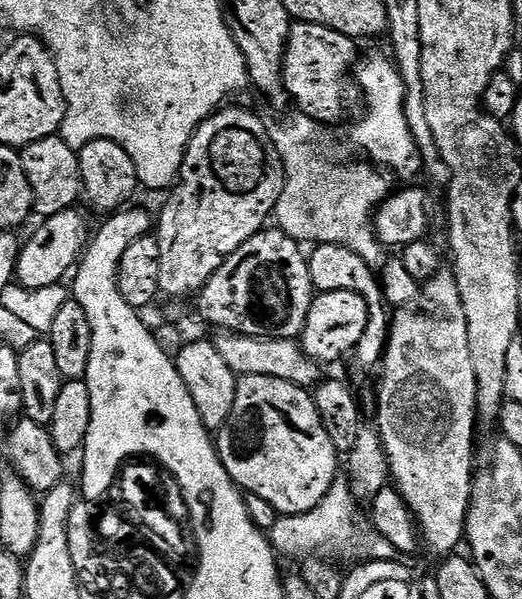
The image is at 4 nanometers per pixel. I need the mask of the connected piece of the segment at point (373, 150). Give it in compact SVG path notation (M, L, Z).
M389 58L378 59L367 67L360 67L356 71L356 83L362 86L362 91L366 94L366 103L370 108L367 109L366 116L351 129L350 143L356 150L366 154L363 156L369 162L387 172L395 171L396 174L410 179L417 171L423 170L424 164L416 141L408 129L404 81Z

